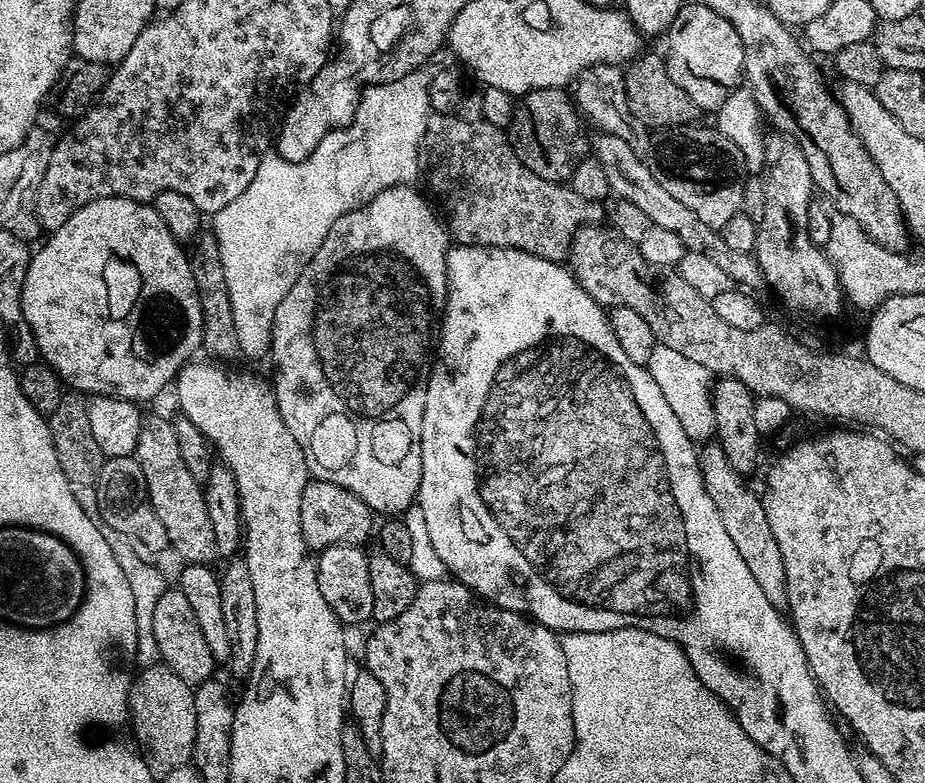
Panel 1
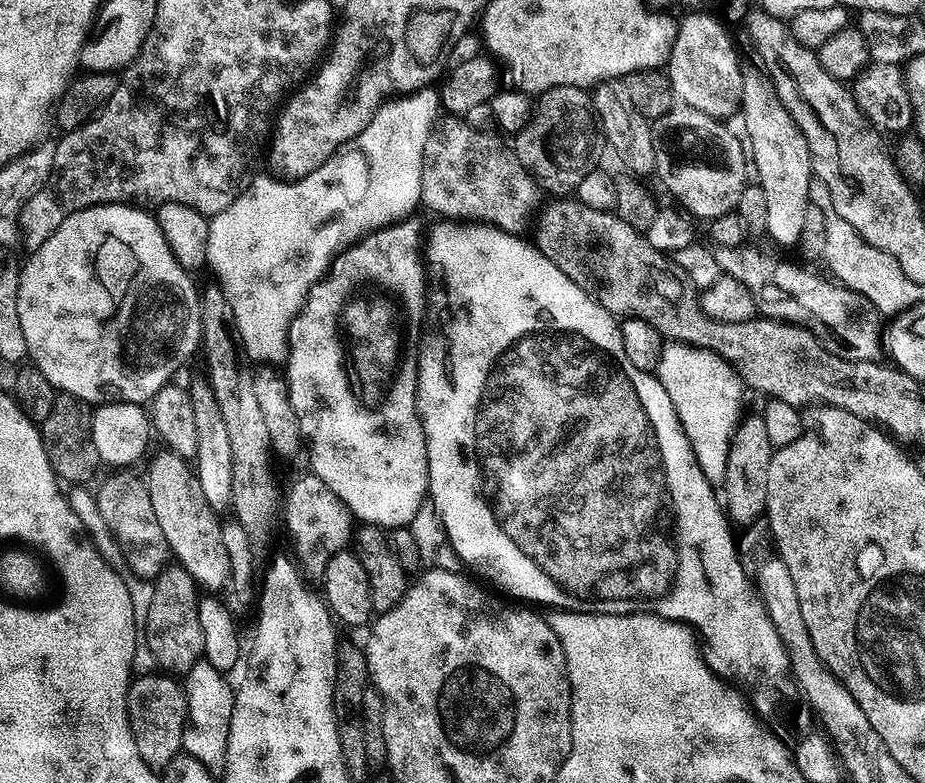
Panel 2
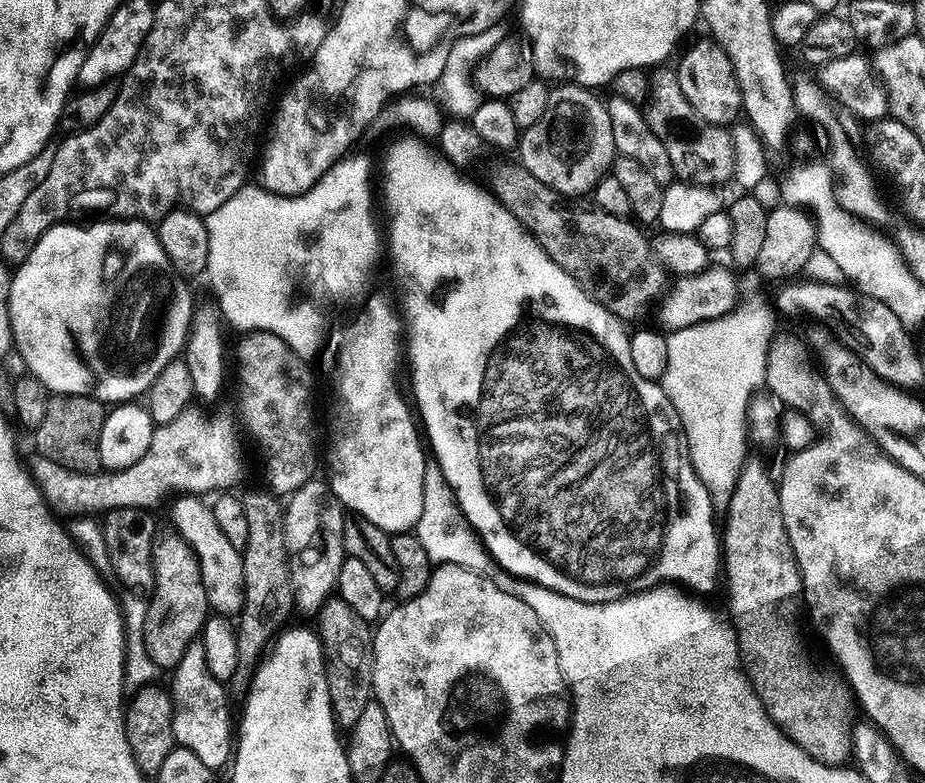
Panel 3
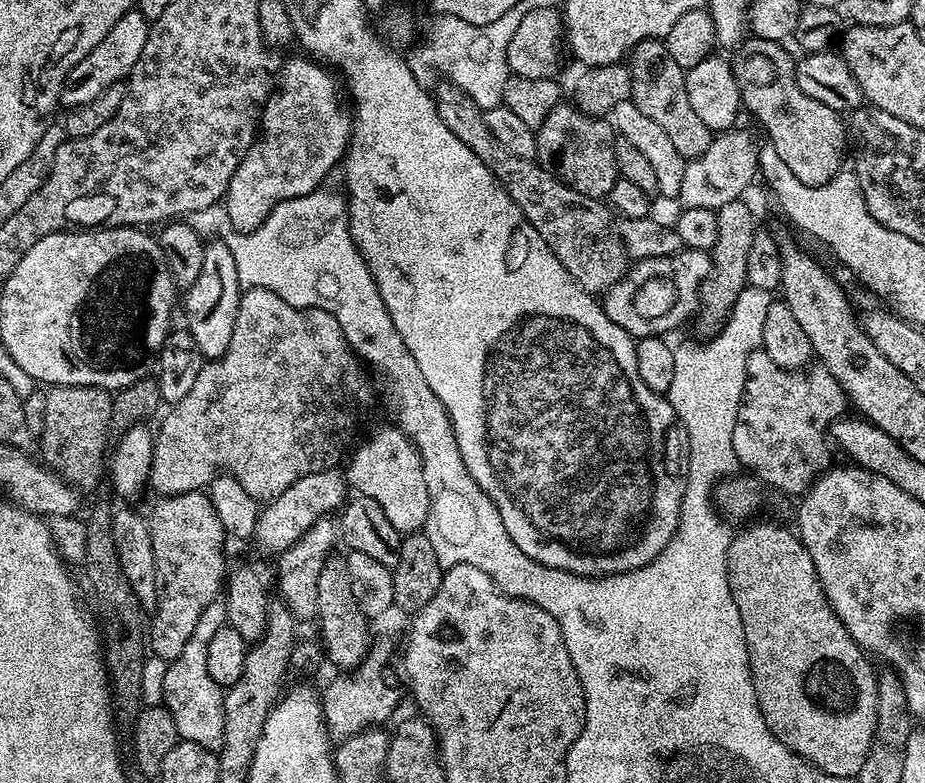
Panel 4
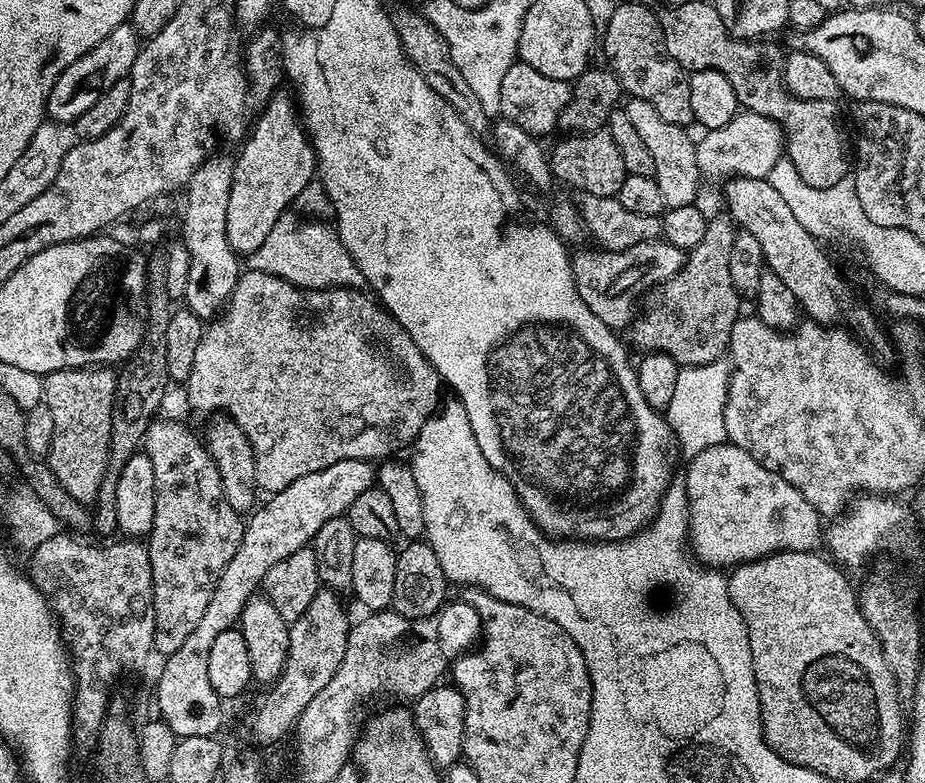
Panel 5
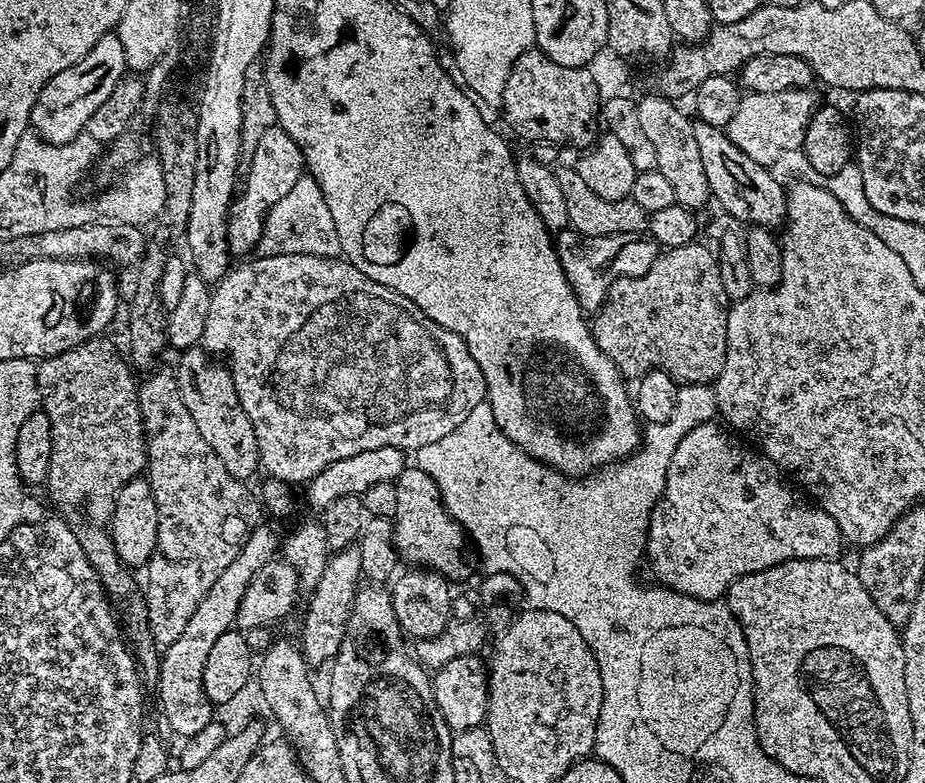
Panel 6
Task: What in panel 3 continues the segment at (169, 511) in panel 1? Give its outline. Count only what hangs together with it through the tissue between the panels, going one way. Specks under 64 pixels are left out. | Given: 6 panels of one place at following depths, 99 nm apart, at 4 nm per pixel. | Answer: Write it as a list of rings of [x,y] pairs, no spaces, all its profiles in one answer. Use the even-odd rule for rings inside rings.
[[[180,494],[171,501],[172,520],[176,523],[175,531],[183,537],[200,562],[202,586],[206,586],[206,598],[213,613],[229,618],[235,617],[244,606],[244,575],[242,574],[241,549],[230,546],[226,534],[214,522],[214,514],[207,503],[203,504],[200,496]]]

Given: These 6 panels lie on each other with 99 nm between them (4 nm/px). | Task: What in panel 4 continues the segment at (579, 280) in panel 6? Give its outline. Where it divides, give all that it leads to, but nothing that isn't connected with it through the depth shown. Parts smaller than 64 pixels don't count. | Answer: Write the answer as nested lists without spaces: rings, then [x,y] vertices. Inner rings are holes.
[[[684,248],[673,256],[635,261],[621,280],[614,282],[603,293],[602,303],[606,318],[633,338],[642,336],[667,337],[668,332],[680,328],[697,315],[700,306],[700,288],[712,272],[712,257],[709,253],[693,248]]]

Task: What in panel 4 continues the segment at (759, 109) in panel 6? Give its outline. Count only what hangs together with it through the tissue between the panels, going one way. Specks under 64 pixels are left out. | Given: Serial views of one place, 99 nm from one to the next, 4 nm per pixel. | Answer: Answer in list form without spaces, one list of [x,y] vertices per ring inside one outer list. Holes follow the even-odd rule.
[[[729,130],[713,135],[710,146],[697,160],[689,160],[684,165],[679,203],[684,208],[706,206],[721,208],[726,202],[734,202],[745,195],[748,183],[758,176],[758,144],[752,141],[748,132]]]

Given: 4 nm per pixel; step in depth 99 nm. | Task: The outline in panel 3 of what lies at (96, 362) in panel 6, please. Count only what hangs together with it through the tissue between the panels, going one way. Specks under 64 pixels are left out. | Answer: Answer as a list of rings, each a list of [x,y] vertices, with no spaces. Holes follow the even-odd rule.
[[[53,395],[46,406],[46,418],[42,418],[42,426],[34,430],[35,451],[50,458],[50,462],[58,462],[58,466],[66,466],[66,470],[101,471],[98,444],[105,415],[105,405],[93,396]]]

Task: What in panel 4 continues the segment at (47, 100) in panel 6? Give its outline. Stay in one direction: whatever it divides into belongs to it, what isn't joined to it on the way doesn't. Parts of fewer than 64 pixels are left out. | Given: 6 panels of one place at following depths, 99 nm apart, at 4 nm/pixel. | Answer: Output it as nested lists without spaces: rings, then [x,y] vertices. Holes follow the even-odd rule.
[[[138,10],[122,14],[122,18],[118,18],[118,22],[110,26],[110,34],[106,34],[106,38],[102,38],[102,42],[91,48],[86,58],[82,58],[82,62],[78,62],[70,70],[70,74],[66,74],[66,78],[60,83],[60,104],[65,109],[86,106],[86,102],[98,98],[98,94],[102,94],[106,86],[127,81],[142,54],[142,46],[146,46],[149,27],[150,21]]]

